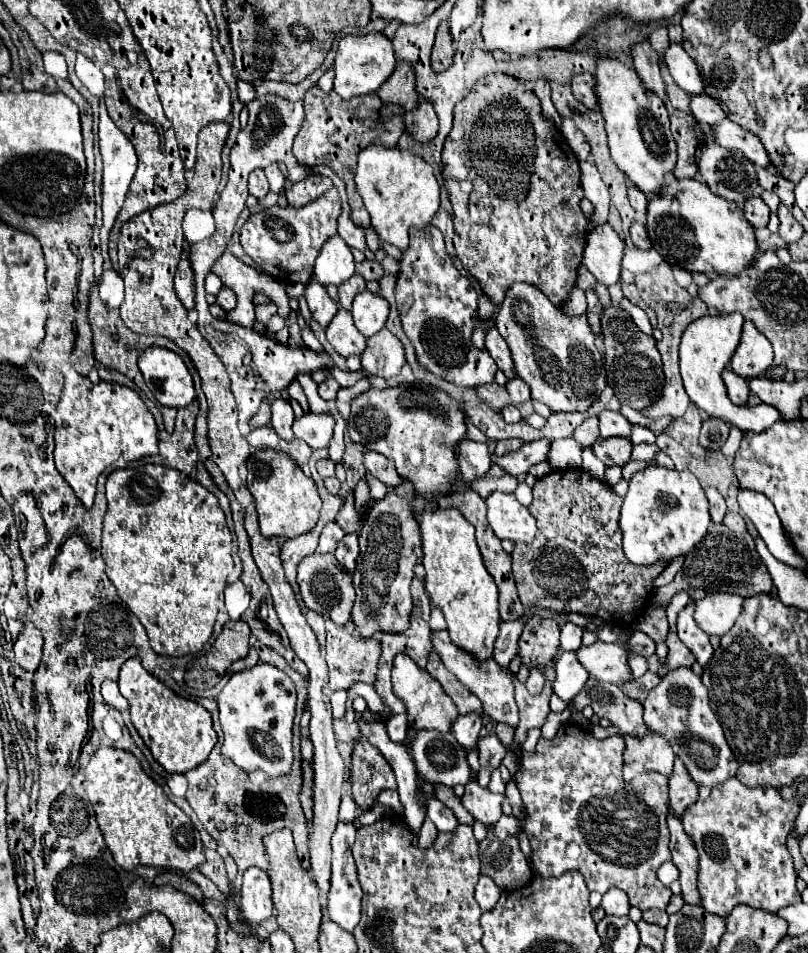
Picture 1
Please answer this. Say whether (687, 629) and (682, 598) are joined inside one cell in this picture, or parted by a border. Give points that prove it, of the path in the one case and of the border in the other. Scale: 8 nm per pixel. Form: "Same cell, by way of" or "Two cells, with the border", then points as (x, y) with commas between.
Two cells, with the border (676, 632), (677, 618), (680, 614), (680, 611), (682, 611), (682, 609), (684, 609), (686, 605), (692, 603)

